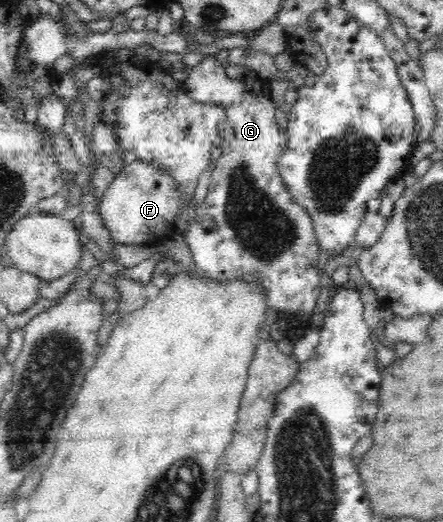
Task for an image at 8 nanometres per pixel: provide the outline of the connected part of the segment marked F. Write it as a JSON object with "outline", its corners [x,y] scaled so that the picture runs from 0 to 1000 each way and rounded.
{"outline":[[[291,305],[230,375],[226,412],[251,456],[269,467],[352,469],[391,441],[395,414],[418,397],[418,381],[391,339],[370,324]]]}

